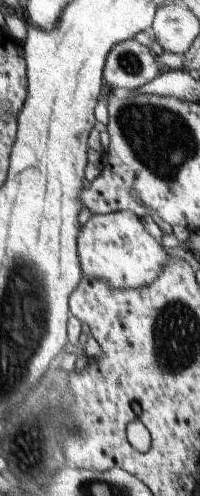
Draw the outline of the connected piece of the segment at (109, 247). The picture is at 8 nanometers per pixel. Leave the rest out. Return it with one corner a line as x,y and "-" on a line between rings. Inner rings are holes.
114,210
104,215
89,214
85,216
77,235
79,262
85,277
106,281
109,288
128,289
150,285
168,262
168,253
143,225
141,218
133,210

